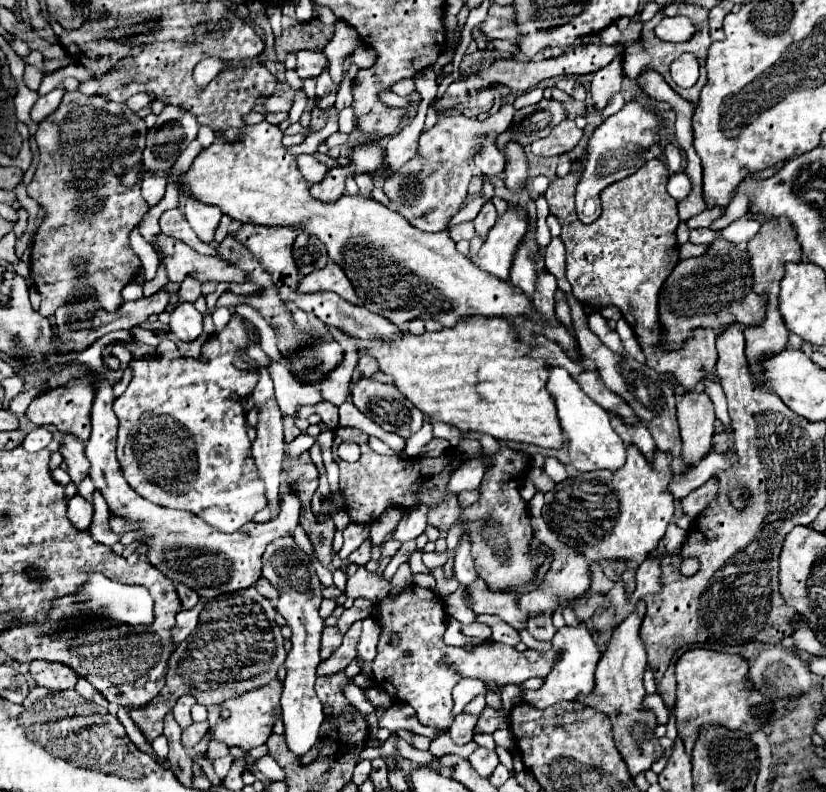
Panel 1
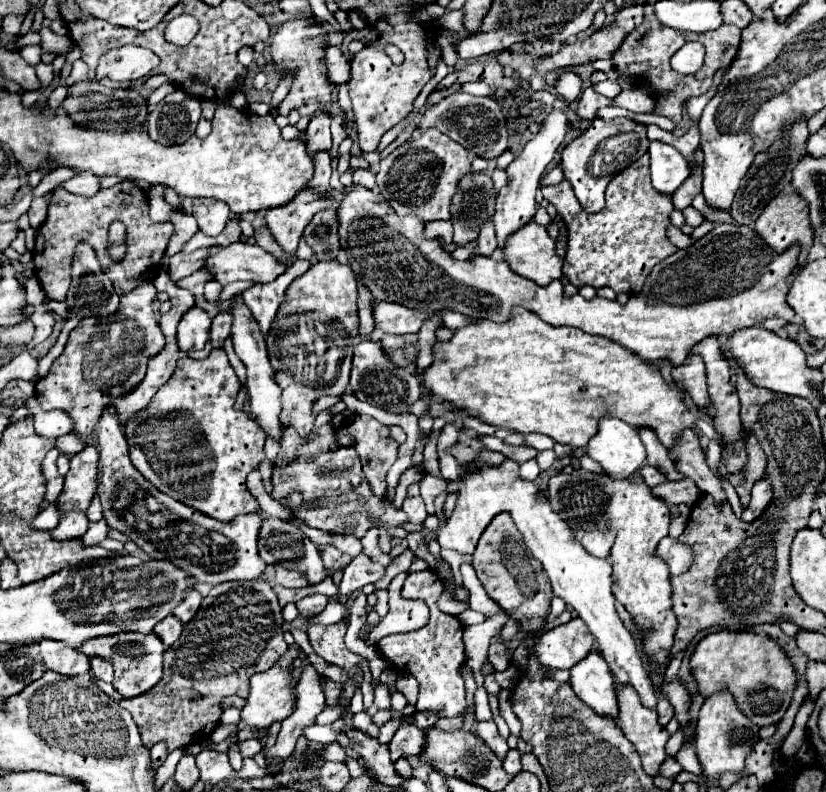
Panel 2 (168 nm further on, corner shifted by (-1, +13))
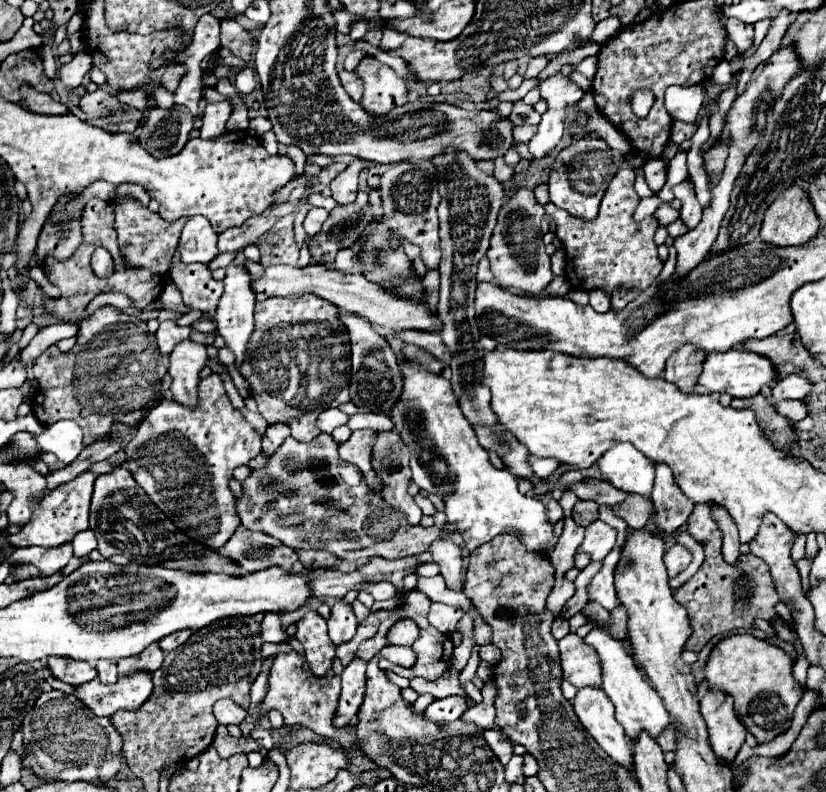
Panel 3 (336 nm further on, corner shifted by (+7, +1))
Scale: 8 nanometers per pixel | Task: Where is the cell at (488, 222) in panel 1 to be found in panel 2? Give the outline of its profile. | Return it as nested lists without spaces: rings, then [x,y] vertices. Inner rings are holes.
[[[486,220],[486,226],[480,228],[478,234],[478,252],[484,256],[490,256],[496,250],[496,236],[494,236],[494,226],[492,220]]]

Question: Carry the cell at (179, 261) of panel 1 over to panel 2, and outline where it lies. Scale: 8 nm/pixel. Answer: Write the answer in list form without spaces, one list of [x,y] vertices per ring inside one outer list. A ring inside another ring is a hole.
[[[230,244],[226,248],[214,248],[204,260],[204,268],[214,272],[214,278],[226,286],[234,280],[250,282],[272,282],[276,276],[286,272],[286,266],[264,252],[256,244]]]

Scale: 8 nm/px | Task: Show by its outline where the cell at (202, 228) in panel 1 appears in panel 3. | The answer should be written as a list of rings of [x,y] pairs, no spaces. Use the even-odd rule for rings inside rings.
[[[192,216],[180,236],[180,260],[184,264],[210,264],[218,256],[218,236],[204,216]]]

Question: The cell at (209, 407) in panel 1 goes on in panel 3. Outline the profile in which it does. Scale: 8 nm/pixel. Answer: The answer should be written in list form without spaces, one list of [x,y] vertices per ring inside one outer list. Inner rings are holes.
[[[212,374],[200,382],[198,408],[190,410],[164,398],[150,410],[126,446],[126,468],[178,530],[218,550],[240,526],[228,480],[234,468],[260,454],[260,442],[262,436],[228,400],[220,376]]]

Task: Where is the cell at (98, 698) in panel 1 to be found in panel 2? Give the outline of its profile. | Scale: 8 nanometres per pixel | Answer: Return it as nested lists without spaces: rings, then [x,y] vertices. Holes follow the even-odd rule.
[[[92,658],[90,660],[90,672],[94,674],[94,678],[98,680],[104,680],[104,682],[112,682],[112,664],[108,664],[108,660],[102,660],[102,658]]]

